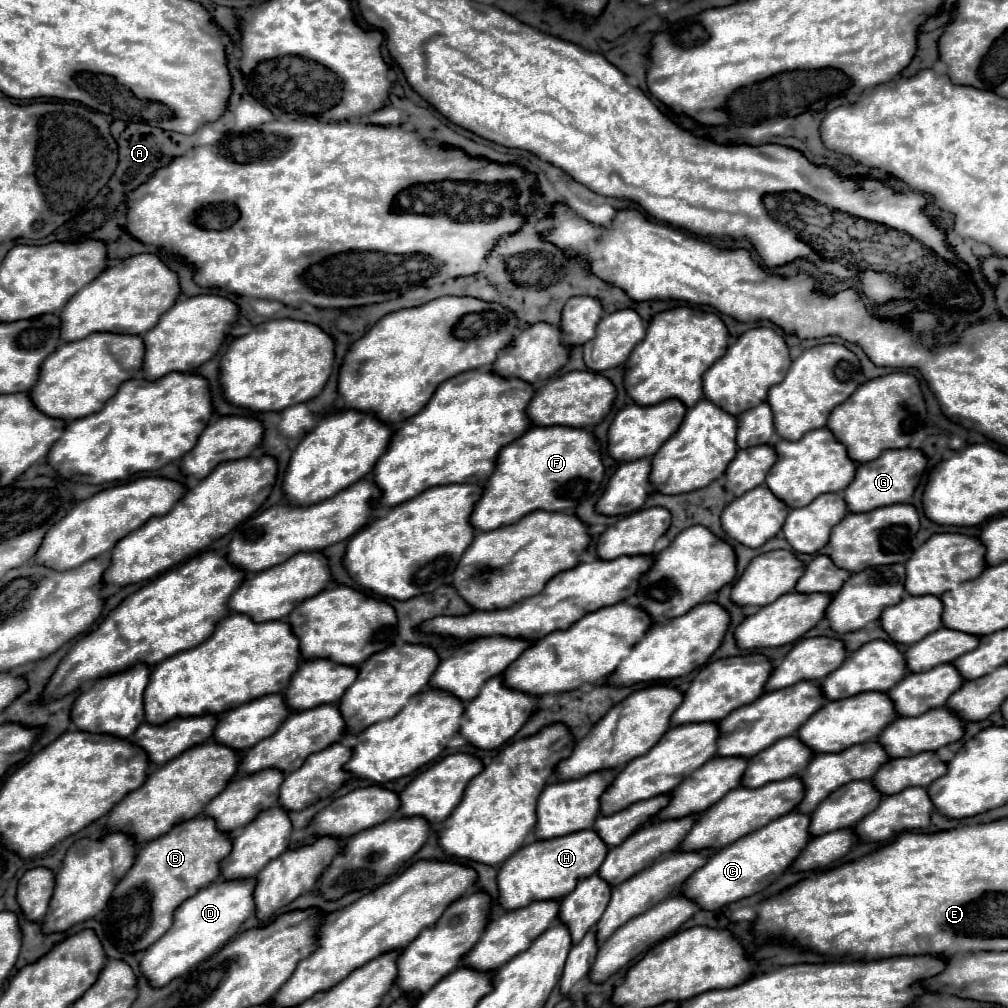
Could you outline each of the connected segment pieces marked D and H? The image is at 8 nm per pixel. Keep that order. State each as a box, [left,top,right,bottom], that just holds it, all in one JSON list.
[[140,879,256,985],[498,829,608,909]]

